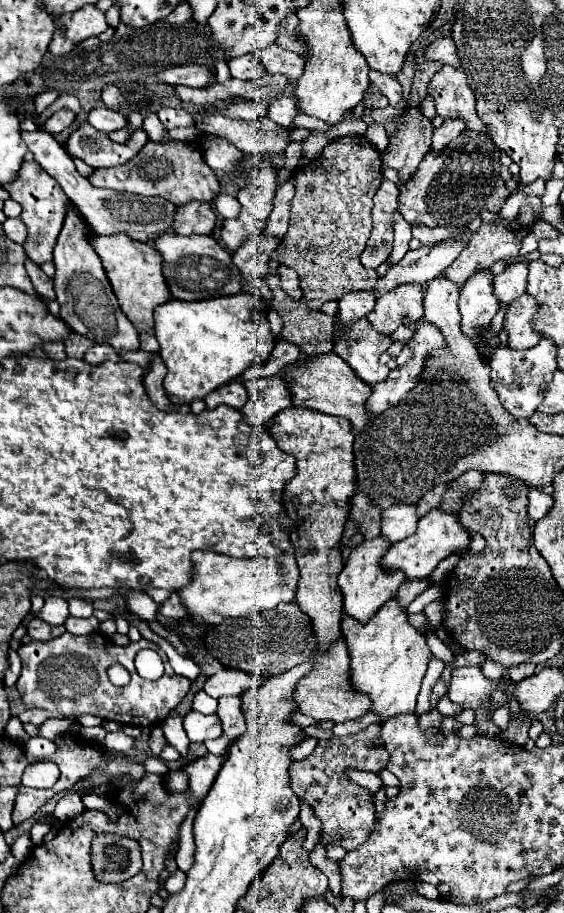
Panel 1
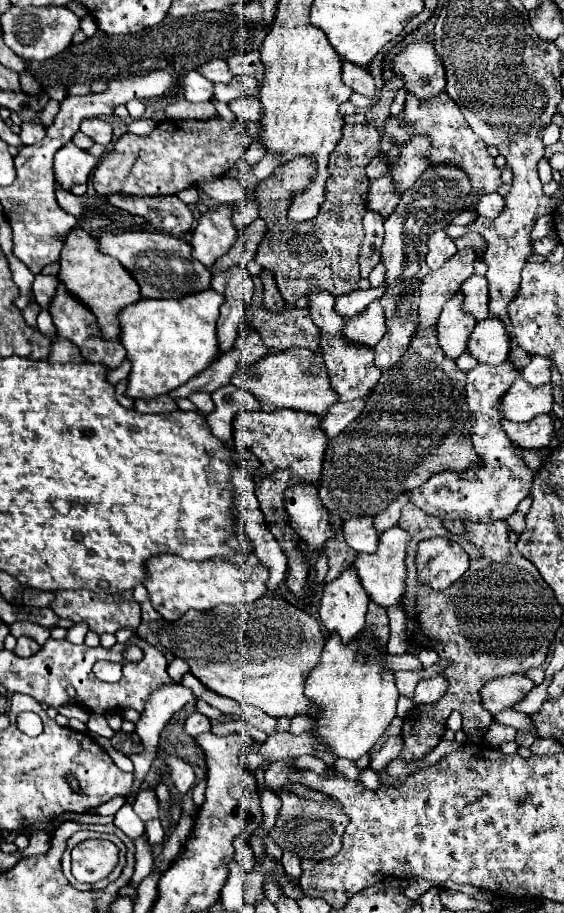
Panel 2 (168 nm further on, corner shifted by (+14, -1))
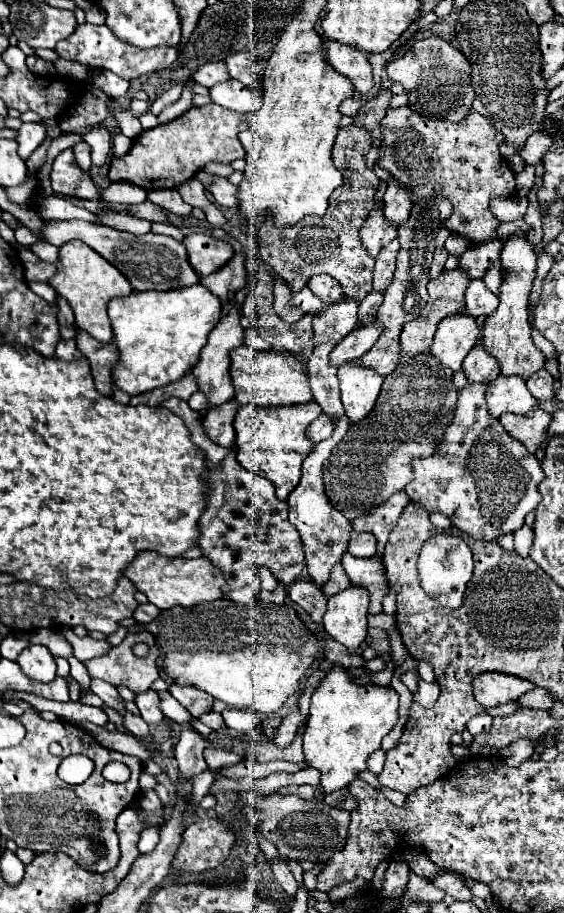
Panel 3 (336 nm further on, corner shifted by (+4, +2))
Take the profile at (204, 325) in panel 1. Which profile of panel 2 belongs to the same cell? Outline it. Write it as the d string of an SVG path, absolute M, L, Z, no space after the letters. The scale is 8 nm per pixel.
M204 290L180 300L142 298L140 302L126 306L124 312L120 312L120 342L132 362L126 394L134 400L152 400L170 394L210 368L220 356L216 320L222 304L224 296L214 290Z

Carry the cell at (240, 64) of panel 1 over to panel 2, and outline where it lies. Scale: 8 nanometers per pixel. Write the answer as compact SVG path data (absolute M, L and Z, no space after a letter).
M210 60L198 68L198 72L212 82L230 82L234 78L226 60Z

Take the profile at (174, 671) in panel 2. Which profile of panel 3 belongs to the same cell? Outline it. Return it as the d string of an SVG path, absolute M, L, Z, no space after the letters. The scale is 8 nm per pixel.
M170 685L170 693L195 718L199 718L202 714L210 712L212 709L214 698L200 691L200 689L196 689L196 687Z

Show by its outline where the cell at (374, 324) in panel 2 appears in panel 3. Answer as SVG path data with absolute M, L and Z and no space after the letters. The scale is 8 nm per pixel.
M376 321L370 325L360 325L356 327L348 337L344 337L342 343L338 343L332 353L330 353L330 365L340 367L346 361L354 361L358 357L362 357L378 339L378 335L382 333L382 325L378 325Z

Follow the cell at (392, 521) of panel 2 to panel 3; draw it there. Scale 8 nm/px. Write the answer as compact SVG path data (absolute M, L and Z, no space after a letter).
M404 491L394 493L386 503L374 507L368 515L356 517L352 521L352 529L354 531L370 531L376 541L378 541L378 553L384 553L384 545L388 541L388 533L392 531L392 527L396 525L402 509L408 505L408 497Z

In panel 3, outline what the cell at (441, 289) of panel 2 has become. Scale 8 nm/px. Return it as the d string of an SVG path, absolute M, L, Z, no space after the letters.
M454 269L454 271L444 271L440 273L440 277L432 279L427 284L429 293L428 303L426 307L420 311L420 315L406 323L402 333L400 333L400 345L402 345L402 355L404 357L414 357L420 353L426 353L430 349L430 341L438 329L438 323L450 315L458 315L464 313L465 310L465 297L464 293L470 283L468 275L462 269Z

